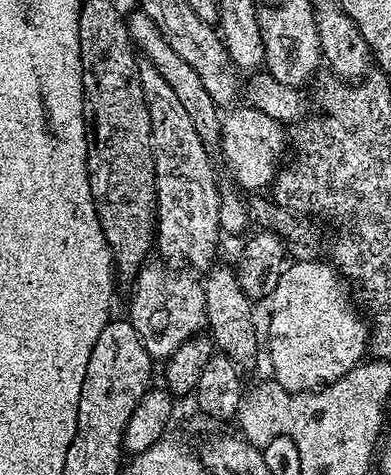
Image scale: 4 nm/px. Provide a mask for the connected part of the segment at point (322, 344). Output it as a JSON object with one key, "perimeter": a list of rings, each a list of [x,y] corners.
{"perimeter":[[[314,260],[311,262],[293,262],[286,265],[283,276],[279,280],[279,284],[275,284],[275,292],[271,295],[271,303],[273,302],[273,311],[269,314],[269,362],[273,365],[272,381],[278,382],[283,388],[294,392],[312,392],[322,388],[329,387],[335,380],[339,380],[343,375],[350,374],[354,368],[360,366],[366,357],[369,348],[369,331],[370,327],[349,307],[349,302],[345,299],[345,294],[341,291],[342,279],[339,277],[338,271],[334,269],[328,261]]]}

